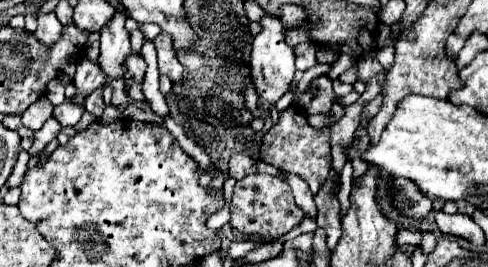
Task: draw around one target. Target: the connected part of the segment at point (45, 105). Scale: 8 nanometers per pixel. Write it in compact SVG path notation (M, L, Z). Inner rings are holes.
M40 96L40 100L36 100L34 104L30 104L30 108L22 114L22 124L34 132L38 132L42 128L42 124L52 116L52 104L46 96Z

